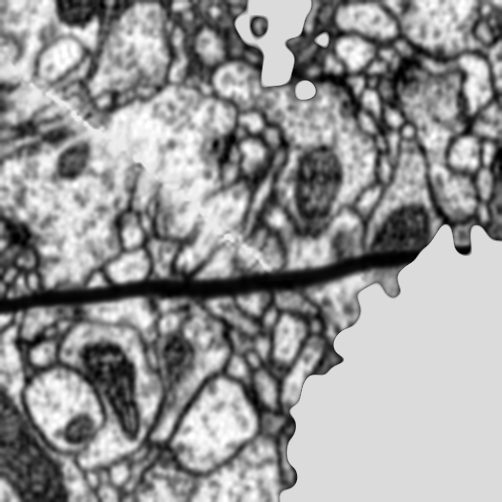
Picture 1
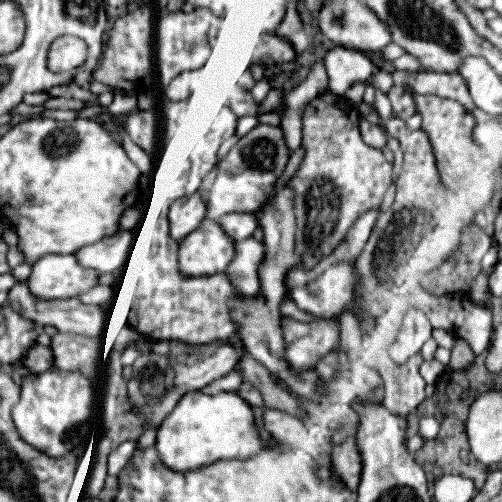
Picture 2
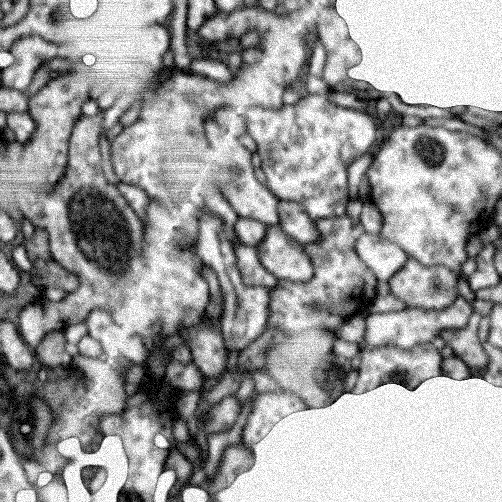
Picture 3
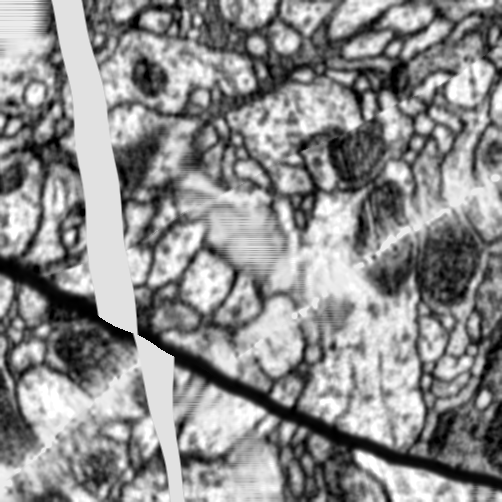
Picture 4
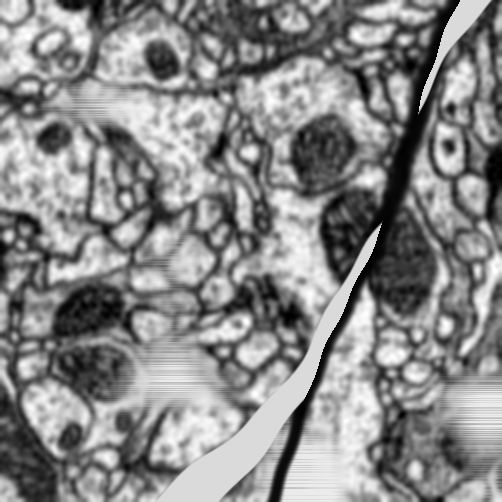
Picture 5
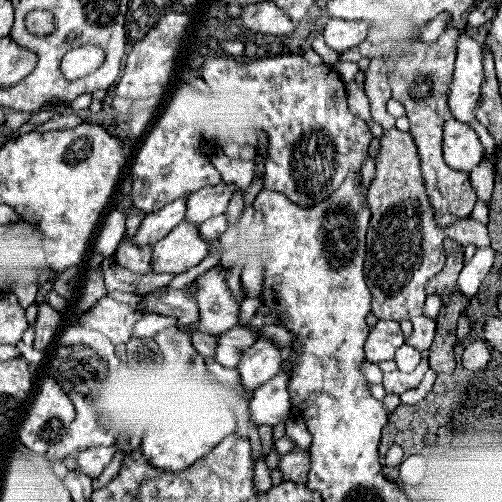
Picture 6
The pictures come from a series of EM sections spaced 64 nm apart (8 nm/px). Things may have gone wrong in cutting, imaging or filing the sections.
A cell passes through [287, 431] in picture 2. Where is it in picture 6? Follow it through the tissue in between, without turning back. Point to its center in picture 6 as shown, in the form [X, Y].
[224, 376]

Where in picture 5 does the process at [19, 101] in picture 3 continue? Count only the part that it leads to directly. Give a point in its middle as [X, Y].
[489, 129]

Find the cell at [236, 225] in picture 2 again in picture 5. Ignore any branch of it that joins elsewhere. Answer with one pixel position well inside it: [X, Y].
[218, 237]

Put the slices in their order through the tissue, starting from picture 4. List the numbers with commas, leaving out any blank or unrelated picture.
4, 5, 6, 1, 3, 2

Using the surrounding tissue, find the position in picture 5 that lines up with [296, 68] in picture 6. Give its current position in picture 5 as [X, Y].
[310, 68]

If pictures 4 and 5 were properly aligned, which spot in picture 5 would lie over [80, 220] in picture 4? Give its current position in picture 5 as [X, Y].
[129, 186]

